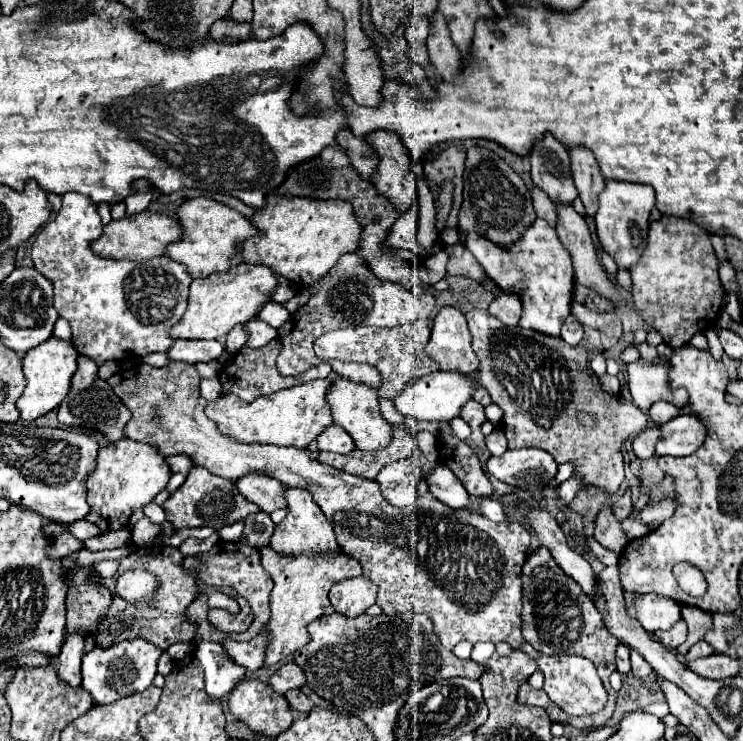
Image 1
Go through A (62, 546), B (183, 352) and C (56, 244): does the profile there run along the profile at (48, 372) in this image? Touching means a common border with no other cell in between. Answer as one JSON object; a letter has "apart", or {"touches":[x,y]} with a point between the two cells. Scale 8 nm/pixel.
{"A":"apart","B":"apart","C":{"touches":[74,346]}}

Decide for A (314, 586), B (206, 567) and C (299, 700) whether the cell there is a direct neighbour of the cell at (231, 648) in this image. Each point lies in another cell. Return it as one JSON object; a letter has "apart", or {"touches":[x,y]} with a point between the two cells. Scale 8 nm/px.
{"A":{"touches":[264,645]},"B":{"touches":[242,640]},"C":"apart"}

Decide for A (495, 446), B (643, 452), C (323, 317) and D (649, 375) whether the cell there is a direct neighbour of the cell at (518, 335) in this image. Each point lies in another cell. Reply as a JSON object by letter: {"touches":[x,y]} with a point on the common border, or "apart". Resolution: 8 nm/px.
{"A":{"touches":[505,437]},"B":{"touches":[639,432]},"C":"apart","D":{"touches":[637,406]}}

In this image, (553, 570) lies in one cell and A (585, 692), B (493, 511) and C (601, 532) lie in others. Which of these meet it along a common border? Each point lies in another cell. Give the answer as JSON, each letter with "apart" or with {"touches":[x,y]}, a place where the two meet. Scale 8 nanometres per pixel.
{"A":{"touches":[589,661]},"B":"apart","C":"apart"}

